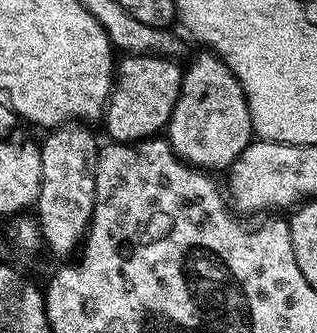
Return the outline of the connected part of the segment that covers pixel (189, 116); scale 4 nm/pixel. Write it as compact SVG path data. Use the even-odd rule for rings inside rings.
M199 50L191 60L191 65L183 68L183 85L181 94L177 98L177 106L173 106L173 114L169 118L165 129L165 139L180 160L191 165L192 168L201 168L211 174L219 174L230 169L231 163L253 142L251 130L251 115L245 94L241 90L241 82L225 66L225 62L210 50Z

